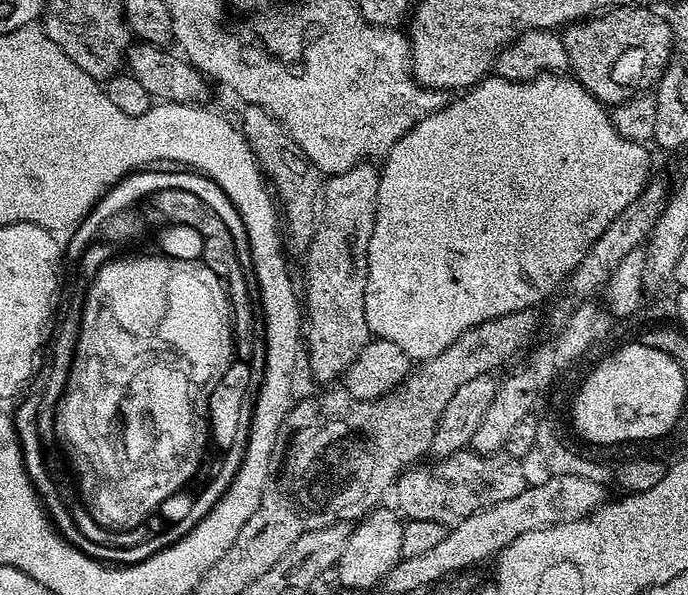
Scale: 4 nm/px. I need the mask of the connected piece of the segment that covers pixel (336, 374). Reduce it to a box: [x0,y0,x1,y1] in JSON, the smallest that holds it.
[306,162,380,386]

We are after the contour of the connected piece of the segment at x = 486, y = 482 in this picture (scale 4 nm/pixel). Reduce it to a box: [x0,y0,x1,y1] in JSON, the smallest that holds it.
[394,450,528,558]

